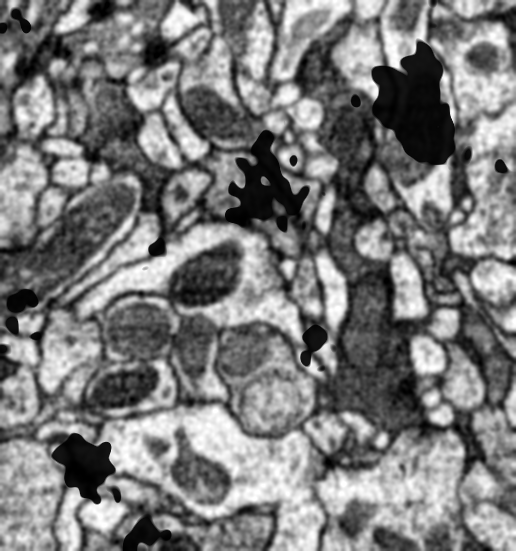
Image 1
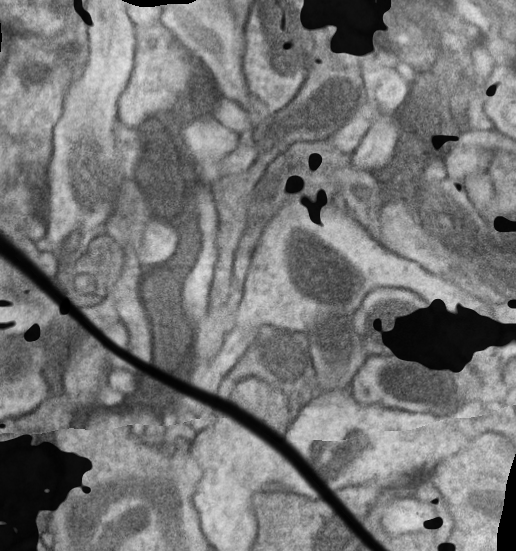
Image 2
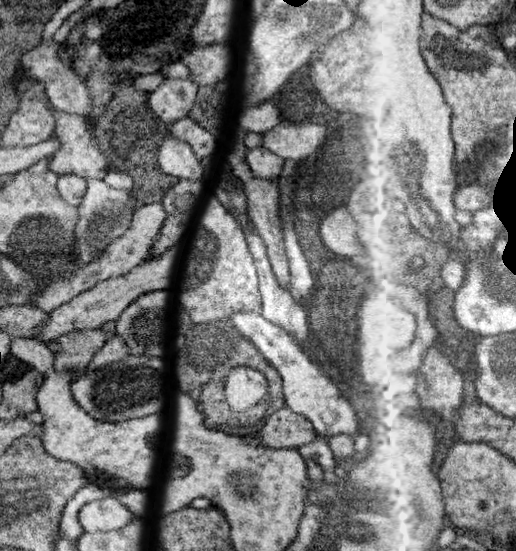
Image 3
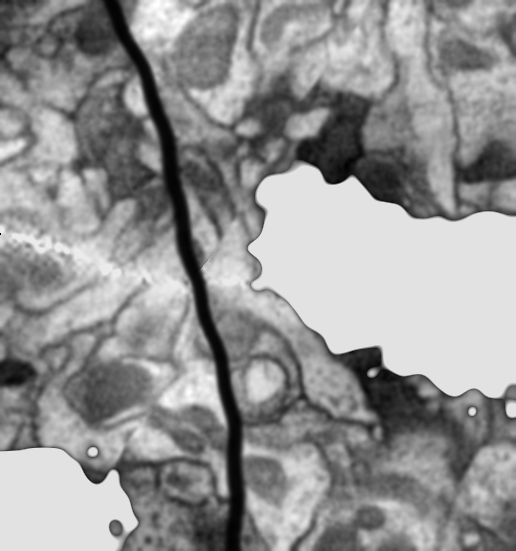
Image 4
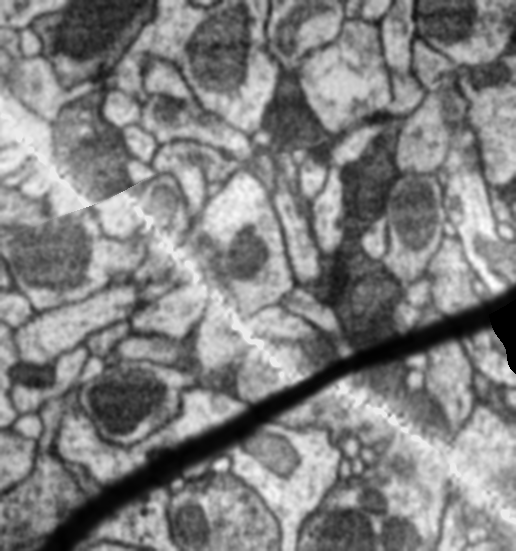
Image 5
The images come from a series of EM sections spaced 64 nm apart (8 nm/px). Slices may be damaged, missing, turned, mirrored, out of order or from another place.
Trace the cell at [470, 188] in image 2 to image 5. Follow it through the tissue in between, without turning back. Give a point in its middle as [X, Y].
[38, 187]

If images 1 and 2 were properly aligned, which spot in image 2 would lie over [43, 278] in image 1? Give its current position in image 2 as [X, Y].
[493, 271]

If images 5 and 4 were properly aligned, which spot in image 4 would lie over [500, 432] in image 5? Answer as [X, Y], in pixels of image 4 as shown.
[514, 456]

